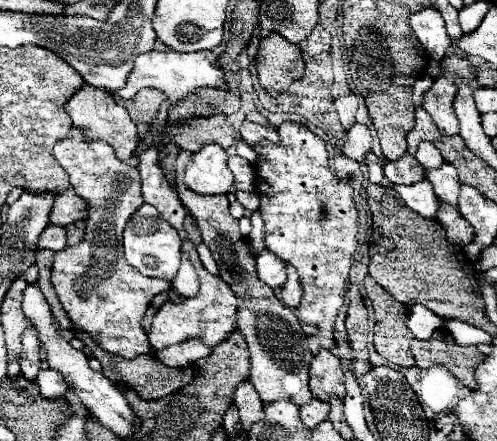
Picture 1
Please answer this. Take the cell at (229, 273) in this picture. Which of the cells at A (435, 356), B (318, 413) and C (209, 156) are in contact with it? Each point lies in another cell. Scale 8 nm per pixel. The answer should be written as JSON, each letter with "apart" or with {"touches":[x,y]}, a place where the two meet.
{"A":"apart","B":{"touches":[306,403]},"C":{"touches":[191,188]}}

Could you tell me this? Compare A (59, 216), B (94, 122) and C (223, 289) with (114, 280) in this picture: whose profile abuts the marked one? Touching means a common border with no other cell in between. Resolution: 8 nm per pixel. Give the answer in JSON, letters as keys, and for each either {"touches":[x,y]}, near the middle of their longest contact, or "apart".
{"A":{"touches":[81,199]},"B":{"touches":[103,141]},"C":{"touches":[149,342]}}

